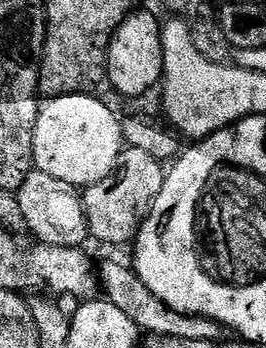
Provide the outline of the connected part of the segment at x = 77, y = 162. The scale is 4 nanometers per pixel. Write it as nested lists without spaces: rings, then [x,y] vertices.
[[[94,94],[52,96],[39,107],[34,131],[34,166],[60,182],[85,190],[108,178],[124,147],[122,120]]]

